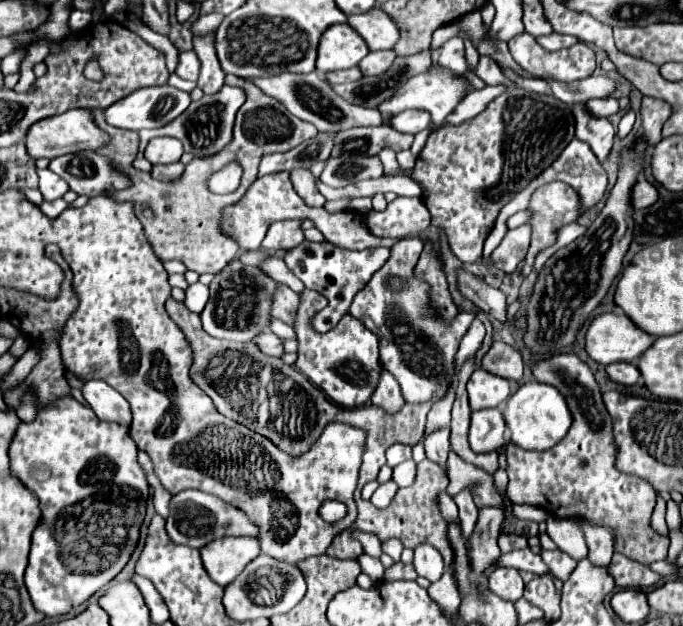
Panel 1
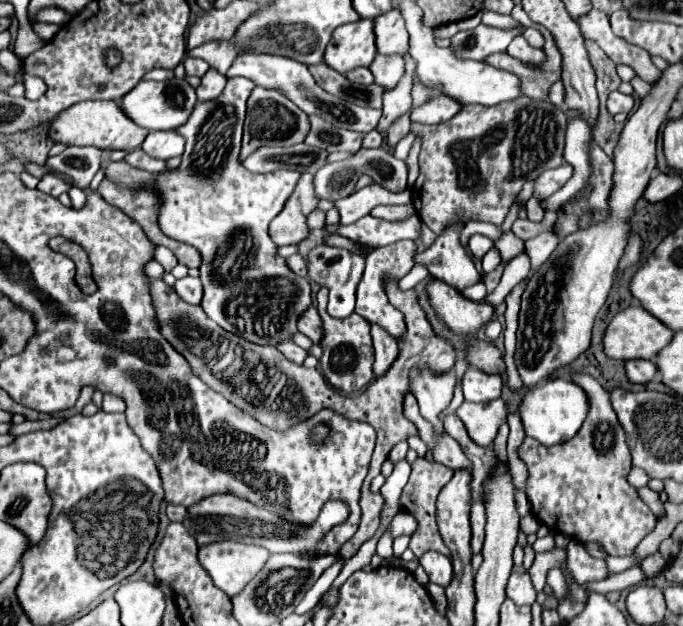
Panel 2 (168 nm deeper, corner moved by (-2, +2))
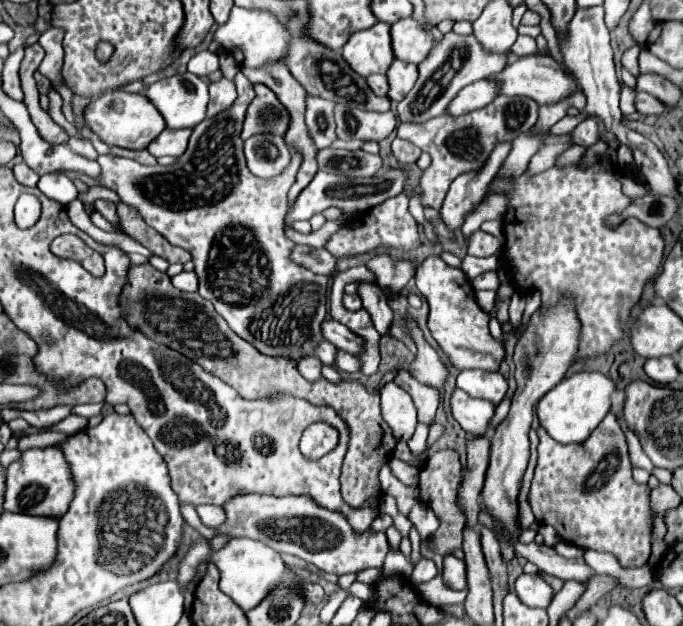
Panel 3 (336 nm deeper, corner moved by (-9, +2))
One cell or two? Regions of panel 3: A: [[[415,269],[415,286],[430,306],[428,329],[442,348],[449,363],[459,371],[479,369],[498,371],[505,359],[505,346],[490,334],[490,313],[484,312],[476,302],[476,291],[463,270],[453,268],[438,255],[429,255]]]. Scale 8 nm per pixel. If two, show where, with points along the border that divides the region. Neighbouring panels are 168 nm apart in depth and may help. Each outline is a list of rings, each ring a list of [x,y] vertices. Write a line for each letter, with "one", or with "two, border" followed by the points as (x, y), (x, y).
A: one

